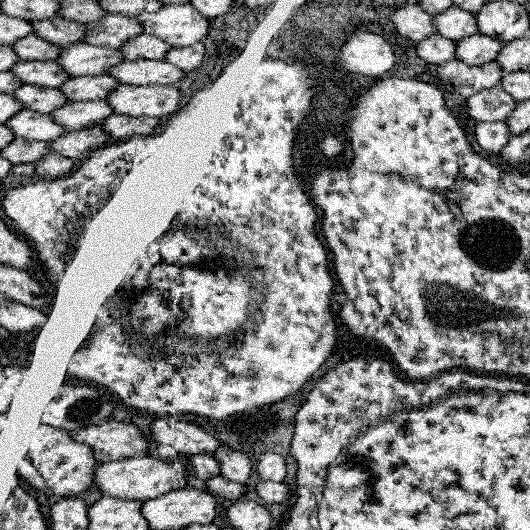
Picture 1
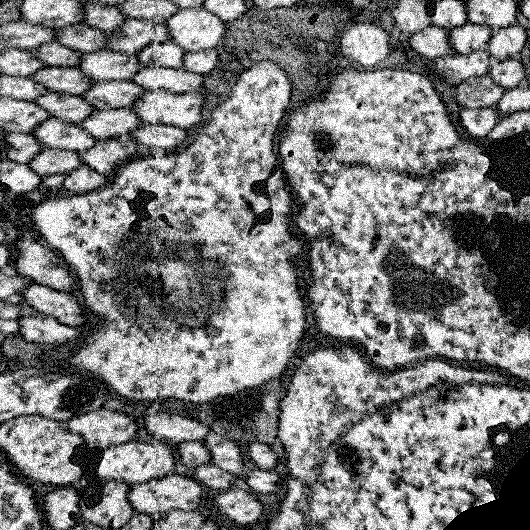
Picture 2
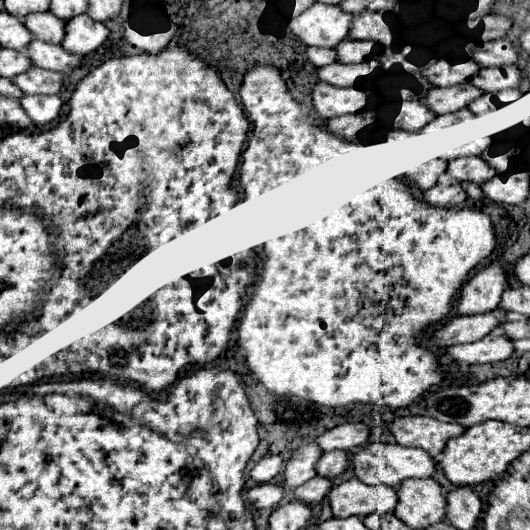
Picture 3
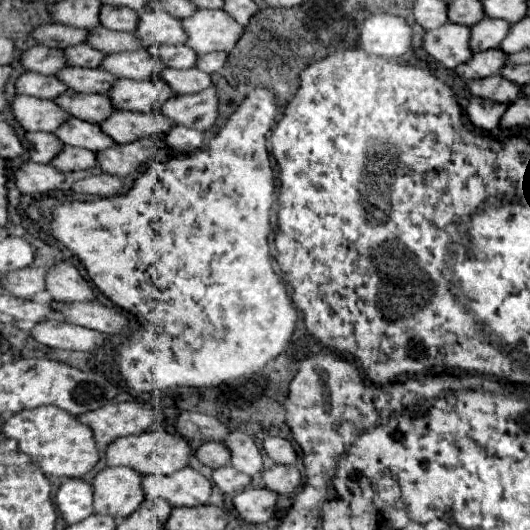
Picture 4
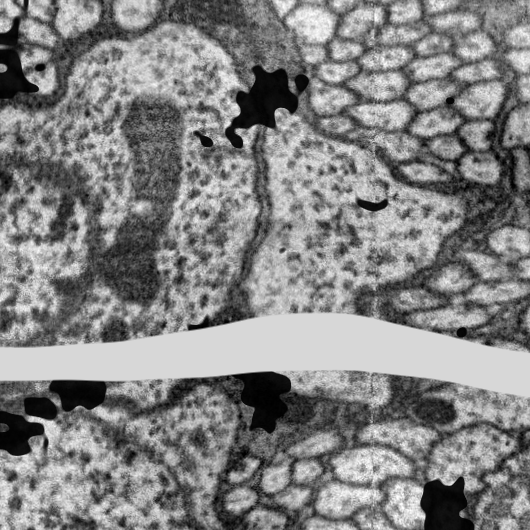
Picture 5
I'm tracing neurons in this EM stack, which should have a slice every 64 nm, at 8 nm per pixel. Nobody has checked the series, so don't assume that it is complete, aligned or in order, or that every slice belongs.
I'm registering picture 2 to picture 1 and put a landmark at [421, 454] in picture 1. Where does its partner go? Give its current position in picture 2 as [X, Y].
[405, 445]

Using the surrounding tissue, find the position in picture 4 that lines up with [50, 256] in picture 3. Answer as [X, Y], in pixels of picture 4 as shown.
[474, 264]

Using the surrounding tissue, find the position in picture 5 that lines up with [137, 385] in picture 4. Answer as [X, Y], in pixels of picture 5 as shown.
[391, 406]

